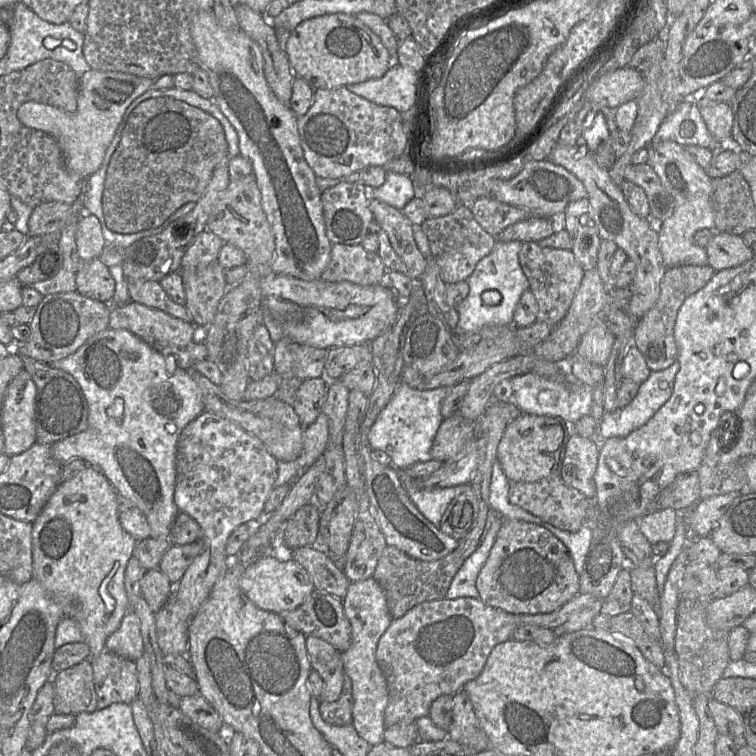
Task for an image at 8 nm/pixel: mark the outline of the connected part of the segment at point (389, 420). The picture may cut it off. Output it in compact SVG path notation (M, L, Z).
M401 380L369 431L370 448L388 454L397 470L405 470L417 462L431 460L430 450L434 437L444 420L441 415L441 403L449 391L450 387L428 390L412 388Z

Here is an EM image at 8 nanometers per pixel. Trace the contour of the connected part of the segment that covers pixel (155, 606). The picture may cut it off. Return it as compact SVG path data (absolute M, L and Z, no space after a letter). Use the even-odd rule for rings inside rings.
M159 569L147 571L141 580L141 594L154 613L163 608L174 589L175 585Z

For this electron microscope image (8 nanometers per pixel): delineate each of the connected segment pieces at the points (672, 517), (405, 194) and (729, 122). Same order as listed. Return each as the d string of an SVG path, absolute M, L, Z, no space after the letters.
M672 508L652 511L639 519L639 528L652 545L660 541L670 543L676 531L678 514Z
M386 171L385 182L370 189L370 199L378 199L399 210L415 197L413 183L409 175Z
M699 96L697 105L709 132L722 144L722 149L729 149L733 144L733 113L730 103L712 102Z

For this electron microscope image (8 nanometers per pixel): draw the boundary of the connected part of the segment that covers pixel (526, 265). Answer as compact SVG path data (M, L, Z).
M533 241L521 243L518 258L529 281L529 289L538 304L536 321L545 322L555 328L565 317L580 286L584 270L571 250L541 247Z

